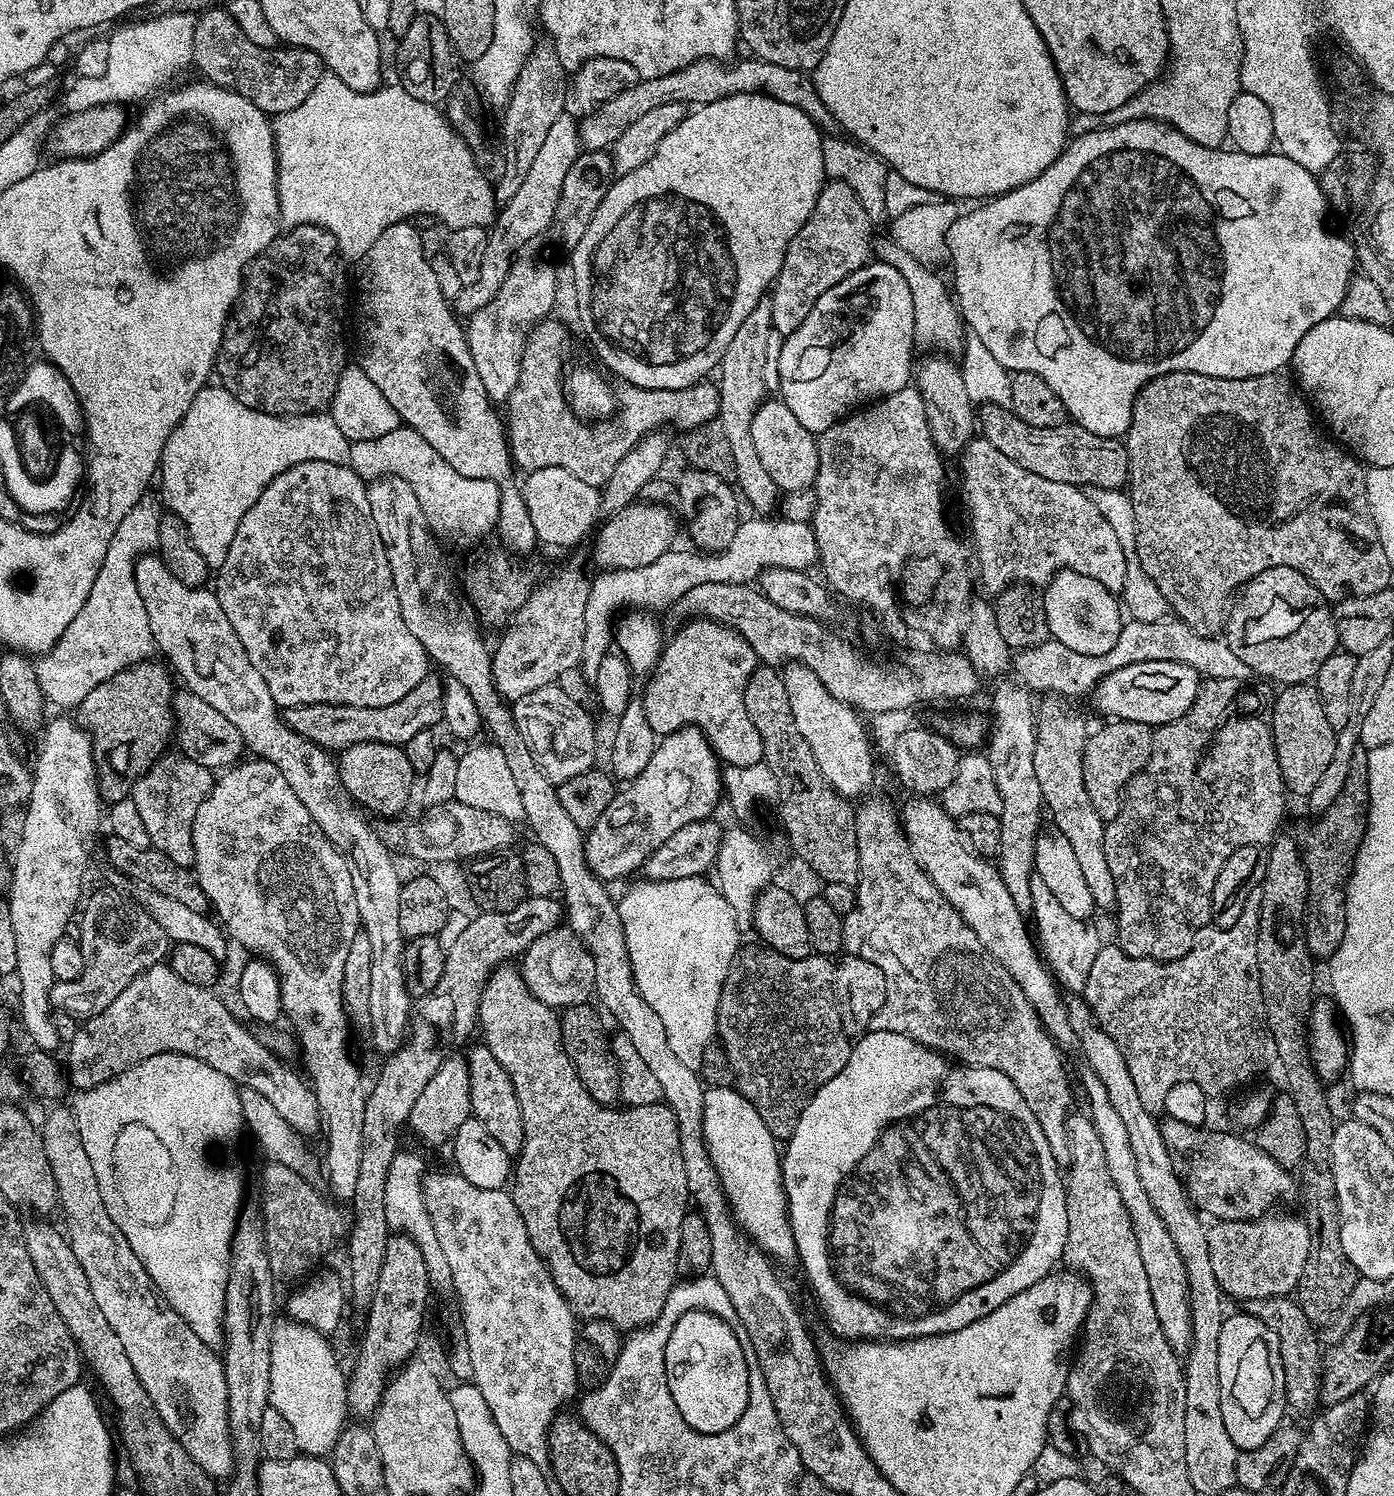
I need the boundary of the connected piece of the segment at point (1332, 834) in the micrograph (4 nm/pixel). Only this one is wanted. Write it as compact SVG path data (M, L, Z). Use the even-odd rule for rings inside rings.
M1357 746L1354 758L1350 758L1350 774L1346 778L1346 786L1342 786L1342 794L1334 798L1332 812L1320 821L1314 839L1309 841L1308 867L1312 872L1312 925L1309 927L1309 940L1314 949L1313 957L1317 961L1327 962L1335 954L1342 942L1342 934L1346 934L1346 912L1343 905L1341 884L1348 884L1348 875L1352 873L1354 858L1358 854L1358 846L1362 846L1364 831L1368 825L1368 754L1369 749Z

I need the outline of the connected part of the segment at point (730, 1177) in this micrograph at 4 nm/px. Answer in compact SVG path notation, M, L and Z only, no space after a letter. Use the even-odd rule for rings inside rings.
M709 1087L704 1093L704 1137L710 1158L718 1170L718 1178L724 1187L728 1204L732 1208L732 1218L739 1224L740 1231L773 1261L795 1261L796 1243L788 1221L788 1199L784 1197L782 1152L776 1137L770 1134L766 1122L762 1122L762 1114L758 1114L758 1110L754 1110L754 1106L750 1106L750 1102L741 1092L736 1091L735 1087Z

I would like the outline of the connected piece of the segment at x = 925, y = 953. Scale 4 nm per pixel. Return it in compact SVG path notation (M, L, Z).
M874 796L871 800L867 800L863 801L863 803L865 802L864 805L859 805L856 808L858 878L854 887L856 890L856 906L862 914L862 922L866 925L866 942L862 942L860 955L882 970L887 988L885 1004L874 1014L870 1027L871 1031L906 1034L914 1038L918 1043L925 1044L925 1046L931 1048L933 1052L939 1052L965 1066L989 1068L1006 1074L1006 1078L1010 1078L1010 1082L1014 1082L1014 1086L1018 1086L1018 1094L1022 1094L1022 1098L1026 1098L1026 1106L1030 1106L1034 1118L1038 1118L1038 1126L1042 1126L1042 1134L1046 1134L1046 1142L1050 1142L1050 1154L1054 1154L1057 1164L1067 1166L1072 1157L1070 1134L1068 1133L1068 1118L1073 1111L1072 1084L1068 1081L1068 1072L1064 1069L1063 1058L1060 1057L1060 1052L1062 1052L1061 1045L1057 1044L1052 1035L1040 1025L1040 1019L1036 1017L1036 1012L1033 1011L1026 996L1022 994L1018 984L1014 982L1014 978L1010 978L1008 971L992 957L986 950L986 946L982 946L982 942L978 942L978 934L974 934L974 930L970 930L970 926L966 926L964 919L952 909L950 902L944 900L944 896L938 890L938 886L934 886L932 879L922 870L922 866L916 860L916 855L912 852L911 844L908 843L908 837L904 835L902 820L898 815L897 809L895 812L884 796Z

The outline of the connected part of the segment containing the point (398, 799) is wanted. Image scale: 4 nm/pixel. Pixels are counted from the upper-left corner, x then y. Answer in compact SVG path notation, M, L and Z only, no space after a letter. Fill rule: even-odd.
M362 742L344 749L338 756L338 771L345 793L361 809L369 808L380 818L396 818L414 796L412 783L417 783L418 774L410 766L403 747L386 742Z

